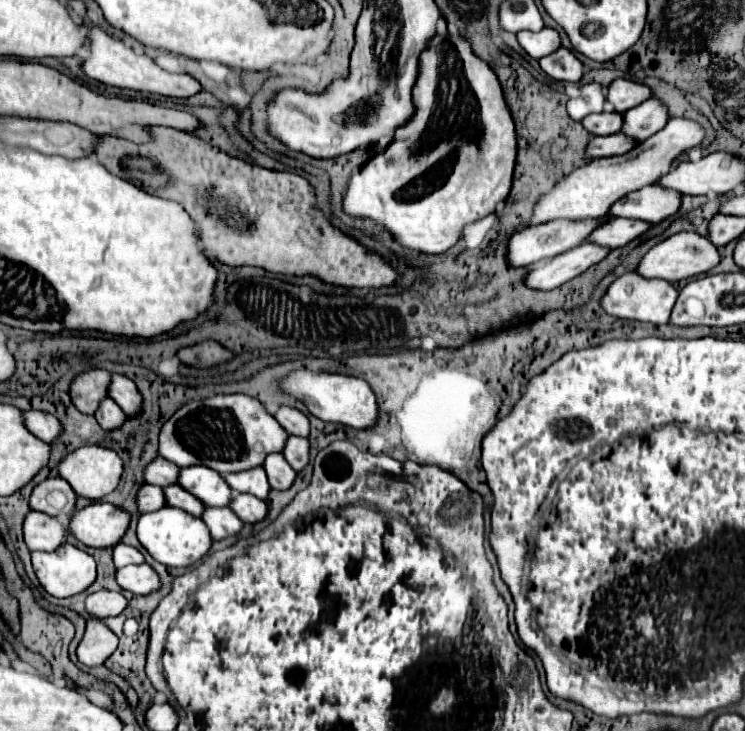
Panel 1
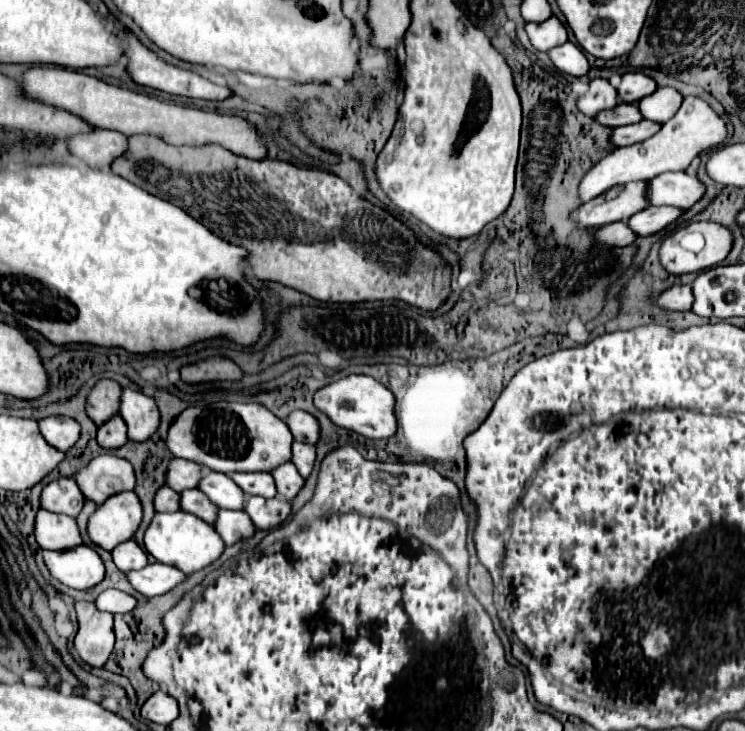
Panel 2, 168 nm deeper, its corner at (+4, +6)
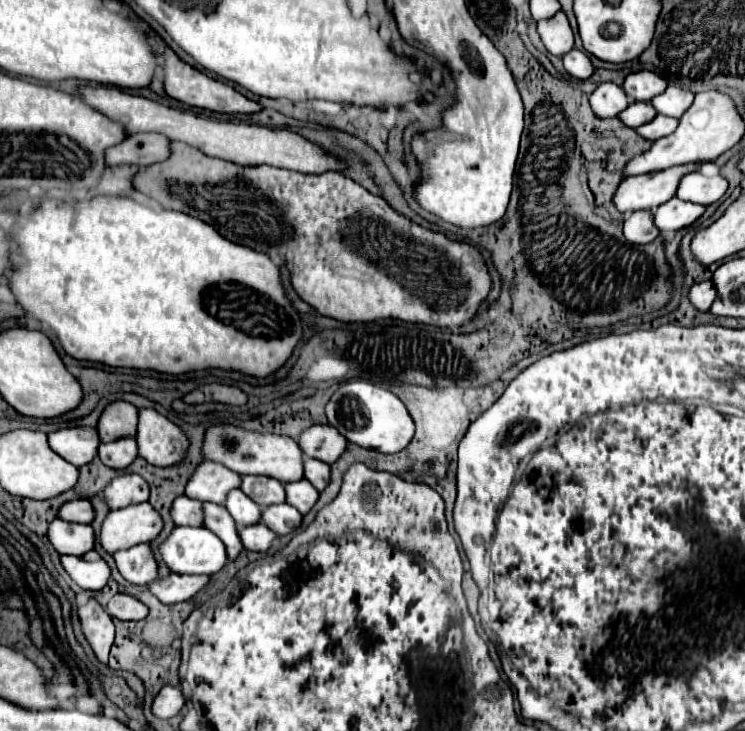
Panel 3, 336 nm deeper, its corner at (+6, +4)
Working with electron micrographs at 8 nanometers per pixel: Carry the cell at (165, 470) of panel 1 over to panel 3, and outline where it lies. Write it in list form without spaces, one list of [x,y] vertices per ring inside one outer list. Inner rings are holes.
[[[202,462],[190,482],[186,484],[186,496],[200,500],[200,502],[214,502],[224,504],[230,490],[240,488],[242,476],[232,472],[230,468],[218,462]]]

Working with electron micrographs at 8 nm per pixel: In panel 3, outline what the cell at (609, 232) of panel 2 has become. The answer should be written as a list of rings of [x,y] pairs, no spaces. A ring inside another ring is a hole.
[[[636,210],[626,214],[624,236],[632,244],[650,244],[660,236],[660,230],[654,226],[652,210]]]

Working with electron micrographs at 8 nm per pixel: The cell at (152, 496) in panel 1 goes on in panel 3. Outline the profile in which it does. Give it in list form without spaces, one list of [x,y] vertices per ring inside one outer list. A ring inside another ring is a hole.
[[[178,496],[172,506],[172,518],[178,526],[204,526],[202,502],[188,496]]]

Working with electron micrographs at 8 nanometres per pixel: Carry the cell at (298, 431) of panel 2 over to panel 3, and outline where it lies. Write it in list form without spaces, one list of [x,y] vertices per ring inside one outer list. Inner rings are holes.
[[[312,426],[302,432],[298,444],[304,456],[334,464],[344,454],[348,440],[342,438],[342,434],[334,426]]]

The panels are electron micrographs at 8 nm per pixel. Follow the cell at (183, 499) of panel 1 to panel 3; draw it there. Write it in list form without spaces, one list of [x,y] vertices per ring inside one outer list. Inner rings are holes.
[[[206,502],[206,504],[204,504],[204,524],[206,524],[208,530],[212,530],[212,532],[224,542],[228,560],[230,560],[230,562],[238,560],[238,556],[240,556],[242,550],[244,550],[244,544],[242,544],[242,540],[240,540],[236,522],[234,522],[234,518],[230,516],[230,512],[228,512],[224,506]]]

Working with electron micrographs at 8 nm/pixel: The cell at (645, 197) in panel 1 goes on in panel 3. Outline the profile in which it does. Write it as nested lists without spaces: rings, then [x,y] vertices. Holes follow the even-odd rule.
[[[692,172],[682,178],[676,196],[686,202],[708,206],[708,204],[720,200],[726,190],[728,190],[728,180],[724,176],[720,176],[720,174],[704,176],[700,172]]]

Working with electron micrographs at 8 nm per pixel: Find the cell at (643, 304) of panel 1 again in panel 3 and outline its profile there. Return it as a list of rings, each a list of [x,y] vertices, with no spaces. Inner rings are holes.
[[[706,280],[706,282],[700,282],[700,284],[694,284],[690,288],[690,302],[702,310],[702,312],[708,312],[712,302],[716,298],[716,288],[714,288],[714,282],[712,280]]]

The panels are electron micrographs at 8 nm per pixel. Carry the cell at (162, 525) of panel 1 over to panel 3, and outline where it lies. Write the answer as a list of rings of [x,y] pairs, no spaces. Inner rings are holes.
[[[176,526],[160,550],[168,568],[178,574],[216,574],[226,564],[222,540],[208,528]]]

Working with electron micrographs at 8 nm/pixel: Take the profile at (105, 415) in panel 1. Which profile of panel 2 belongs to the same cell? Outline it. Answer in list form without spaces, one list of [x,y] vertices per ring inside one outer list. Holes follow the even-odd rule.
[[[114,414],[110,416],[100,428],[98,428],[98,444],[106,450],[114,450],[120,448],[124,442],[128,440],[126,436],[126,428],[124,428],[124,420]]]

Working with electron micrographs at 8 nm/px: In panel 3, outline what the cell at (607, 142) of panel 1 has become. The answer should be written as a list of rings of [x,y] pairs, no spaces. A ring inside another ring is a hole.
[[[658,114],[652,122],[640,126],[638,134],[642,134],[642,138],[646,138],[646,140],[658,140],[658,138],[664,138],[664,136],[672,134],[676,128],[678,128],[678,120],[676,118]]]

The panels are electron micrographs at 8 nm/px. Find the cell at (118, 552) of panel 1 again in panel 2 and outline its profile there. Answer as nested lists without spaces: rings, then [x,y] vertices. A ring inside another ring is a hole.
[[[126,540],[122,544],[118,544],[114,550],[112,550],[112,556],[114,556],[114,564],[122,570],[122,572],[128,572],[128,570],[140,570],[148,564],[148,558],[146,558],[146,552],[134,542],[134,540]]]

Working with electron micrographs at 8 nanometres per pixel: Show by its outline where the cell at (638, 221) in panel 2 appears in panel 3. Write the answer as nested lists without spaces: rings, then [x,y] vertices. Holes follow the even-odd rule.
[[[674,196],[672,200],[654,210],[654,224],[660,232],[676,232],[680,228],[688,228],[690,224],[694,224],[704,214],[704,210],[706,206],[702,204],[684,202]]]

